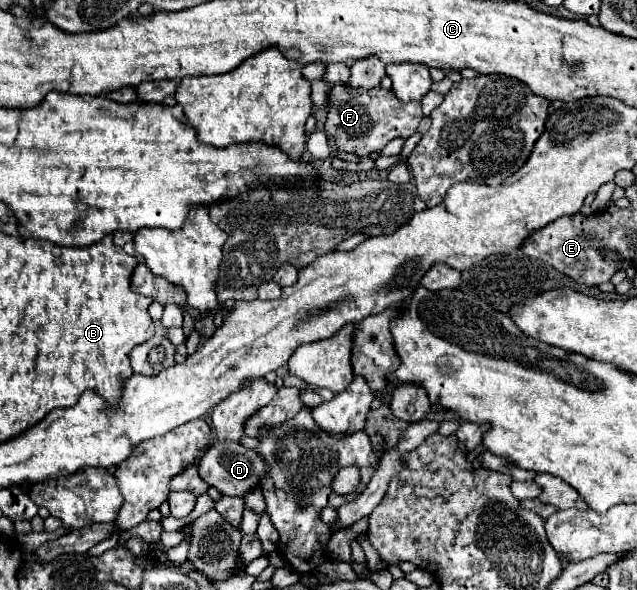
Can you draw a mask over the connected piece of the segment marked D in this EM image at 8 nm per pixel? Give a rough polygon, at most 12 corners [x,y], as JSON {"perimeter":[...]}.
{"perimeter":[[216,441],[198,473],[222,495],[260,487],[266,461],[240,443]]}

